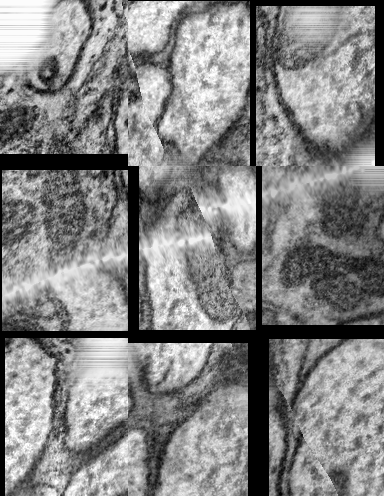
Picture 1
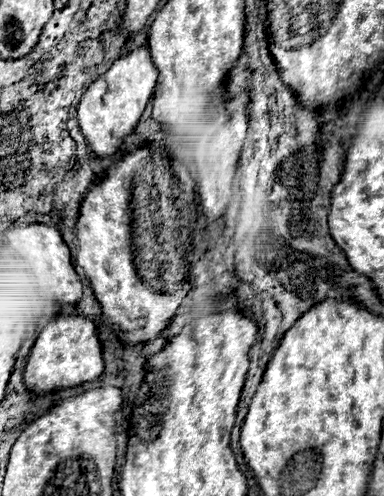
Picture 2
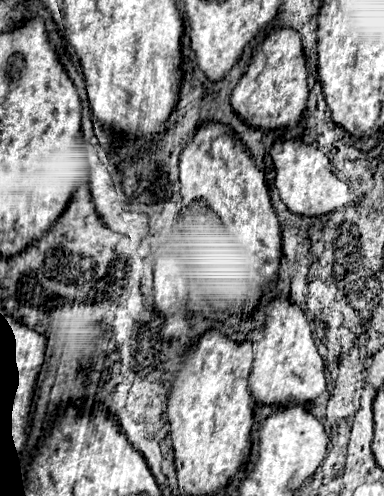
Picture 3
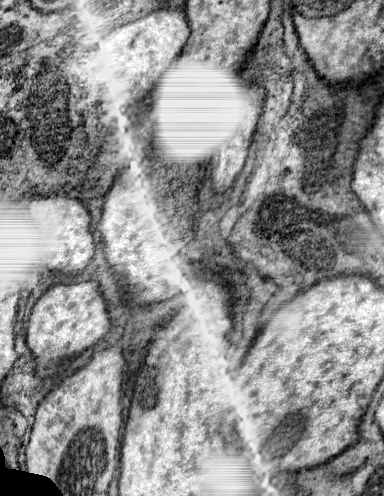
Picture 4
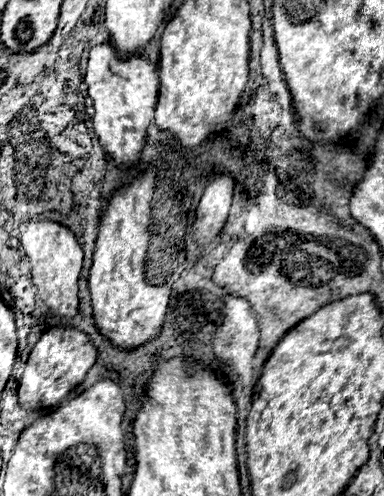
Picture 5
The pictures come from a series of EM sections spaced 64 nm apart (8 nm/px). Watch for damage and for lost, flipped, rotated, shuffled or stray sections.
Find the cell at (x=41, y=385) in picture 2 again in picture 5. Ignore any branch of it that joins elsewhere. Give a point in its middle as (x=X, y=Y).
(x=61, y=358)

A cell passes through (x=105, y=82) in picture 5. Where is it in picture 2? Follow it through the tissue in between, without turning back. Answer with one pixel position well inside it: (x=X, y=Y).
(x=108, y=111)

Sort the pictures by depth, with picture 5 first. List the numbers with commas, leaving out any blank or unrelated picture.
5, 3, 1, 4, 2

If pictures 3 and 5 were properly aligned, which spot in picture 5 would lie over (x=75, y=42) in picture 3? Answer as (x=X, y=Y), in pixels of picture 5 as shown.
(x=231, y=458)

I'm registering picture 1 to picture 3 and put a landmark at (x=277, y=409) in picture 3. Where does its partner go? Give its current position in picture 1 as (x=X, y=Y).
(x=148, y=62)

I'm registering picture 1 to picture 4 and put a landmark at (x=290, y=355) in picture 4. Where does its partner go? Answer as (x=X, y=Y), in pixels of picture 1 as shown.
(x=331, y=402)

